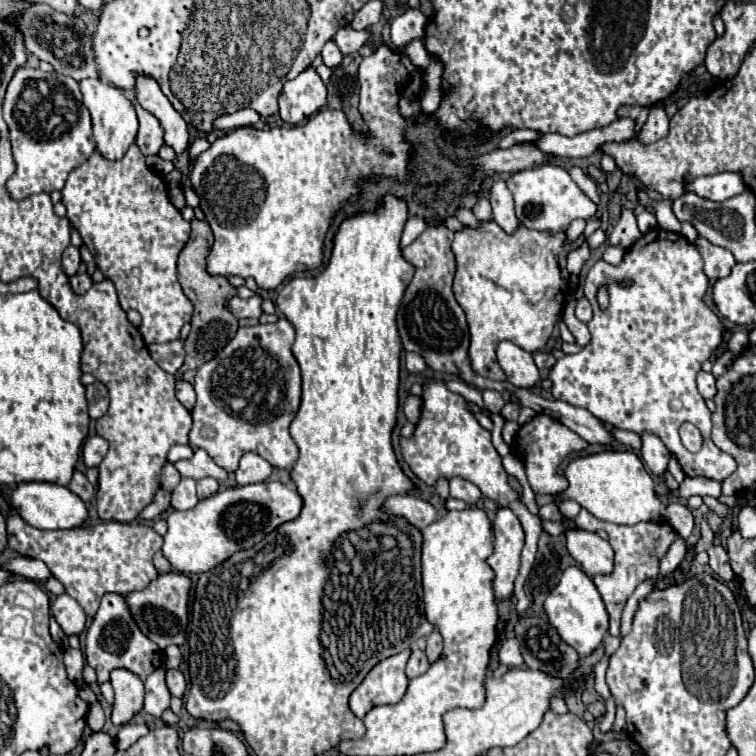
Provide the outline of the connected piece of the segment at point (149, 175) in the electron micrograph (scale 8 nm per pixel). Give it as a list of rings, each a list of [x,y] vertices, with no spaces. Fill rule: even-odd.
[[[133,143],[133,145],[129,147],[127,155],[125,155],[123,159],[119,159],[119,161],[107,161],[107,159],[103,159],[103,157],[95,151],[95,153],[93,153],[93,155],[91,155],[85,163],[83,163],[83,165],[75,167],[75,169],[69,173],[67,183],[65,183],[63,191],[61,191],[61,195],[63,195],[63,205],[67,207],[67,219],[69,219],[69,221],[71,221],[71,225],[73,225],[73,227],[81,233],[83,243],[89,247],[89,251],[91,251],[91,247],[93,247],[93,257],[95,257],[95,263],[97,263],[97,267],[101,269],[101,273],[103,273],[107,279],[111,279],[111,281],[115,283],[121,307],[123,307],[125,311],[135,309],[135,311],[139,311],[139,313],[141,313],[143,321],[141,321],[139,331],[141,331],[141,335],[143,335],[145,343],[149,345],[149,343],[165,343],[165,341],[177,339],[177,337],[179,337],[181,327],[183,327],[187,321],[191,321],[191,315],[193,315],[193,305],[191,305],[191,301],[185,297],[185,293],[181,291],[181,285],[179,285],[179,281],[177,281],[177,257],[179,257],[181,249],[187,245],[187,241],[189,241],[191,225],[189,225],[189,223],[181,217],[181,211],[179,211],[179,209],[175,209],[175,205],[169,201],[167,187],[165,187],[163,179],[161,179],[159,175],[155,175],[155,173],[153,173],[153,171],[145,165],[145,155],[139,151],[139,147]]]

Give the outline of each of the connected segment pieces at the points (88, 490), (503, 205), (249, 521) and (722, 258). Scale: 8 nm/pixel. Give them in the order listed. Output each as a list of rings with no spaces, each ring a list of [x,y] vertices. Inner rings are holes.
[[[75,471],[75,475],[73,475],[73,479],[71,479],[71,483],[69,483],[69,489],[81,499],[81,501],[85,501],[85,503],[89,503],[93,497],[95,497],[95,487],[87,481],[87,477],[83,475],[83,473],[79,473],[79,471]]]
[[[495,181],[491,189],[491,207],[493,207],[493,219],[505,233],[515,233],[519,227],[519,221],[515,217],[513,209],[513,197],[505,185],[505,181]]]
[[[265,481],[245,487],[233,487],[217,491],[215,495],[201,499],[189,511],[171,511],[167,515],[169,531],[163,537],[163,555],[179,573],[205,573],[229,559],[241,549],[249,549],[259,543],[281,523],[287,523],[299,515],[303,501],[295,489],[283,483]]]
[[[699,237],[695,241],[695,247],[699,249],[703,261],[705,261],[705,275],[715,281],[715,279],[721,279],[721,277],[727,277],[733,269],[733,265],[737,263],[733,253],[723,249],[723,247],[717,247],[713,243],[709,243],[707,239]]]

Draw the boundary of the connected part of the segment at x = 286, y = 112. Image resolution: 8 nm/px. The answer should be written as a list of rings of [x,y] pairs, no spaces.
[[[315,67],[305,69],[283,85],[279,95],[279,115],[285,123],[297,125],[317,113],[327,103],[327,89]]]

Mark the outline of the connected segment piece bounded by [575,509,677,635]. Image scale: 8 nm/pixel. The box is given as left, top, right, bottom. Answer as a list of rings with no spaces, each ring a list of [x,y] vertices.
[[[581,509],[581,513],[575,517],[575,525],[581,529],[605,529],[609,533],[609,541],[615,551],[615,565],[613,565],[613,571],[607,575],[593,575],[593,583],[609,613],[609,633],[619,635],[621,611],[625,607],[627,597],[635,591],[635,587],[639,583],[659,575],[659,563],[665,557],[665,553],[669,551],[677,533],[667,521],[641,521],[635,525],[615,525],[615,523],[595,519],[585,509]]]

